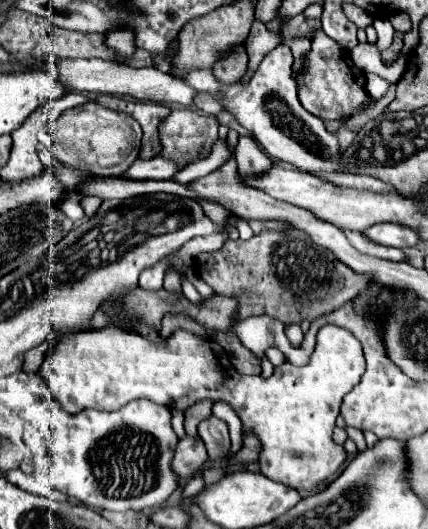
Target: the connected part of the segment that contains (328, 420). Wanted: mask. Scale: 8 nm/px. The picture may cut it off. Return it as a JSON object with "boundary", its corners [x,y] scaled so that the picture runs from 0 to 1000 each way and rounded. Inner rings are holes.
{"boundary":[[[269,616],[208,620],[189,628],[147,631],[133,654],[105,673],[96,692],[96,707],[105,711],[119,745],[129,749],[133,760],[147,764],[147,775],[157,775],[161,783],[189,779],[199,771],[273,775],[301,764],[311,752],[343,752],[357,756],[362,764],[395,767],[400,775],[423,775],[423,779],[432,779],[442,767],[470,756],[526,760],[563,790],[568,824],[586,817],[605,832],[610,839],[605,888],[624,904],[647,907],[657,915],[675,915],[694,926],[741,922],[745,911],[778,904],[797,885],[797,877],[806,873],[811,854],[797,839],[778,832],[778,809],[801,749],[839,722],[848,703],[853,703],[853,677],[843,650],[825,631],[815,631],[792,616],[755,616],[745,624],[741,658],[717,692],[694,696],[680,684],[661,684],[657,692],[643,692],[643,703],[629,715],[563,711],[535,688],[526,696],[516,681],[502,673],[493,647],[451,628],[409,624],[381,647],[353,647],[334,639],[325,628],[283,624]]]}

